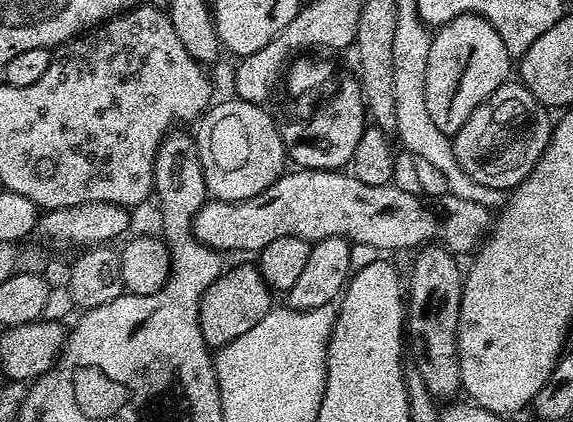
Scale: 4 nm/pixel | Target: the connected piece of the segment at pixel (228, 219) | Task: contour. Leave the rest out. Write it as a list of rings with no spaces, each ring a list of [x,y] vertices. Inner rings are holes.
[[[296,168],[293,171],[293,174],[281,174],[270,188],[258,192],[258,196],[250,200],[206,201],[192,221],[192,238],[221,252],[259,252],[282,236],[298,236],[310,244],[323,238],[340,237],[352,244],[370,244],[378,252],[412,252],[435,244],[463,256],[471,255],[481,245],[490,226],[489,207],[474,204],[474,200],[462,200],[462,196],[449,193],[421,196],[416,192],[411,194],[397,184],[362,184],[362,180],[340,170]]]

